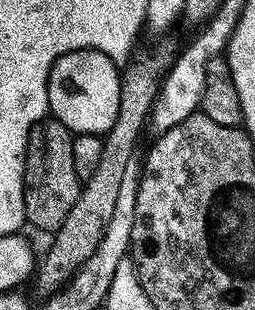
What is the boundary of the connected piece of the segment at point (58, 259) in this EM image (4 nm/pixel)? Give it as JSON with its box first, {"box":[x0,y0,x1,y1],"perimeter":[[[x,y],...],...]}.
{"box":[35,52,167,294],"perimeter":[[[139,52],[124,65],[121,72],[119,114],[115,118],[115,126],[111,126],[111,130],[104,133],[103,154],[99,158],[99,166],[95,169],[95,174],[91,174],[91,178],[83,181],[79,198],[75,206],[71,206],[71,214],[67,214],[67,218],[52,237],[53,245],[50,246],[44,263],[38,265],[35,281],[37,280],[45,294],[66,284],[78,267],[95,253],[104,231],[107,230],[111,214],[114,213],[127,162],[135,158],[133,151],[137,148],[137,139],[140,138],[141,131],[146,131],[149,109],[153,107],[157,91],[161,89],[161,81],[167,71],[167,60],[161,56],[152,56],[149,52]]]}

